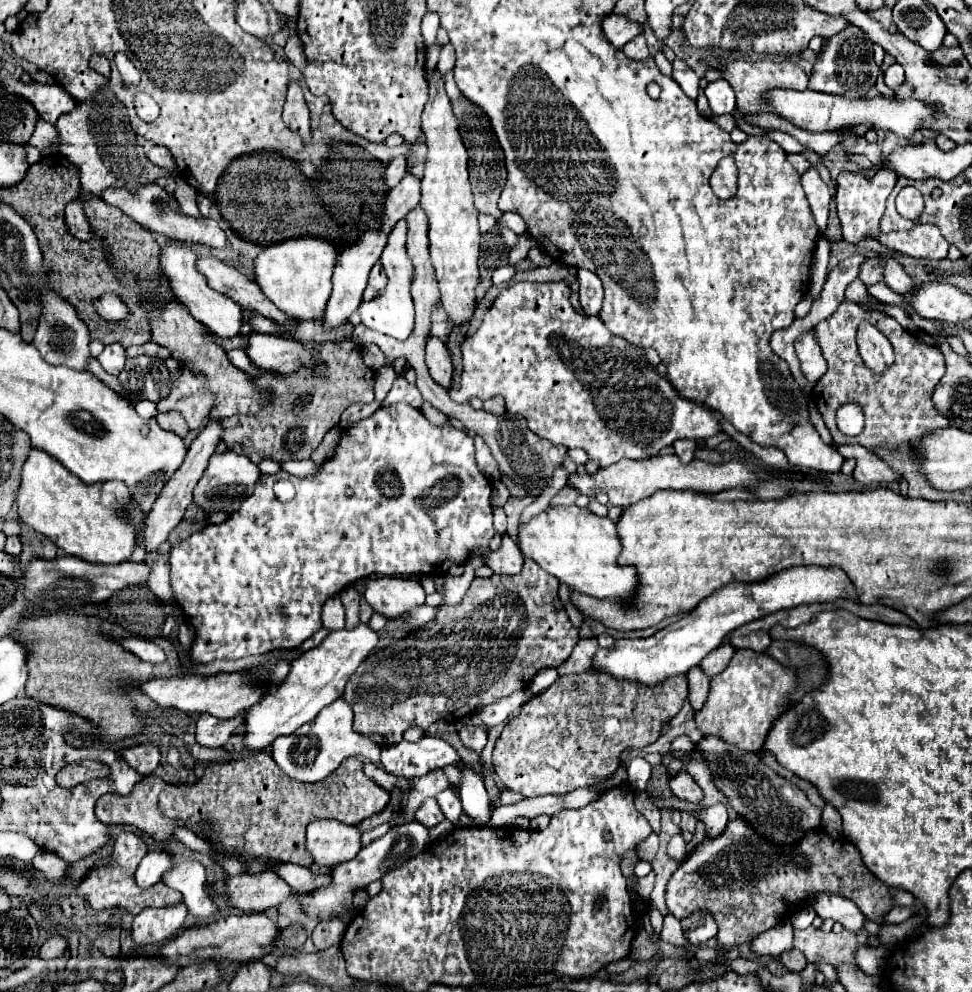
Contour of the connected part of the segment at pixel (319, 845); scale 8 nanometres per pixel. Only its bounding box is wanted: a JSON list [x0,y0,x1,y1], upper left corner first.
[307,819,361,867]

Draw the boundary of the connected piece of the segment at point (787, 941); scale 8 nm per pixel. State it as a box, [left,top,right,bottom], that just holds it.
[749,919,793,957]

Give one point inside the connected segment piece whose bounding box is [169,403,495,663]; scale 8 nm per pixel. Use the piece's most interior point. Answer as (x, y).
(256, 582)

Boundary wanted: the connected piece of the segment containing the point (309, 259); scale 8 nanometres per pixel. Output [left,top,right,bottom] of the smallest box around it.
[255,237,335,319]

